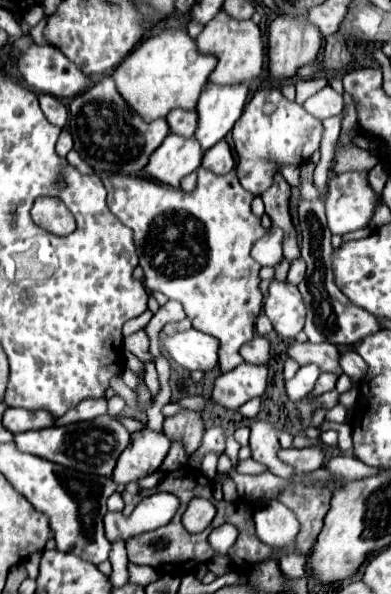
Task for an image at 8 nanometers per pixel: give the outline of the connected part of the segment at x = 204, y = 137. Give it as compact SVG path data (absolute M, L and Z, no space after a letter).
M247 84L205 86L195 106L197 110L195 140L199 142L199 146L203 146L203 150L209 150L233 130L233 124L239 120L239 114L247 102L247 94L249 94Z

